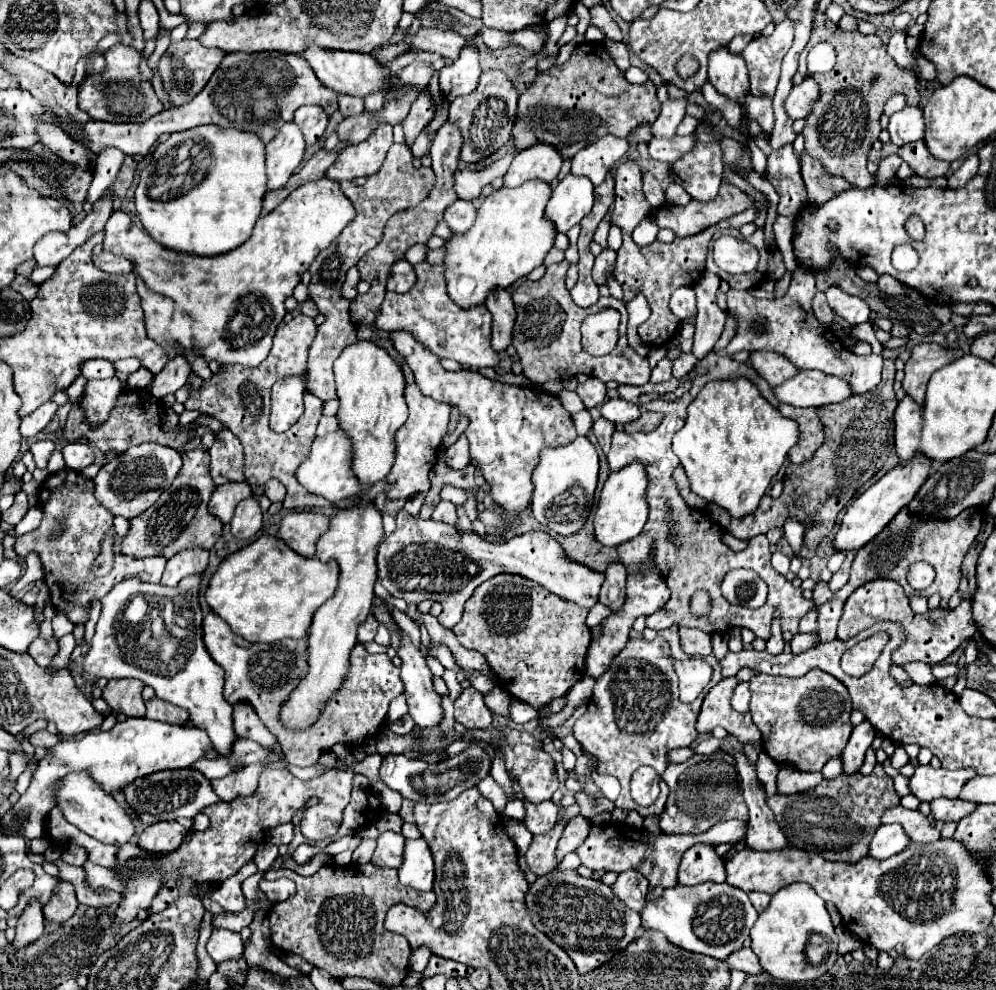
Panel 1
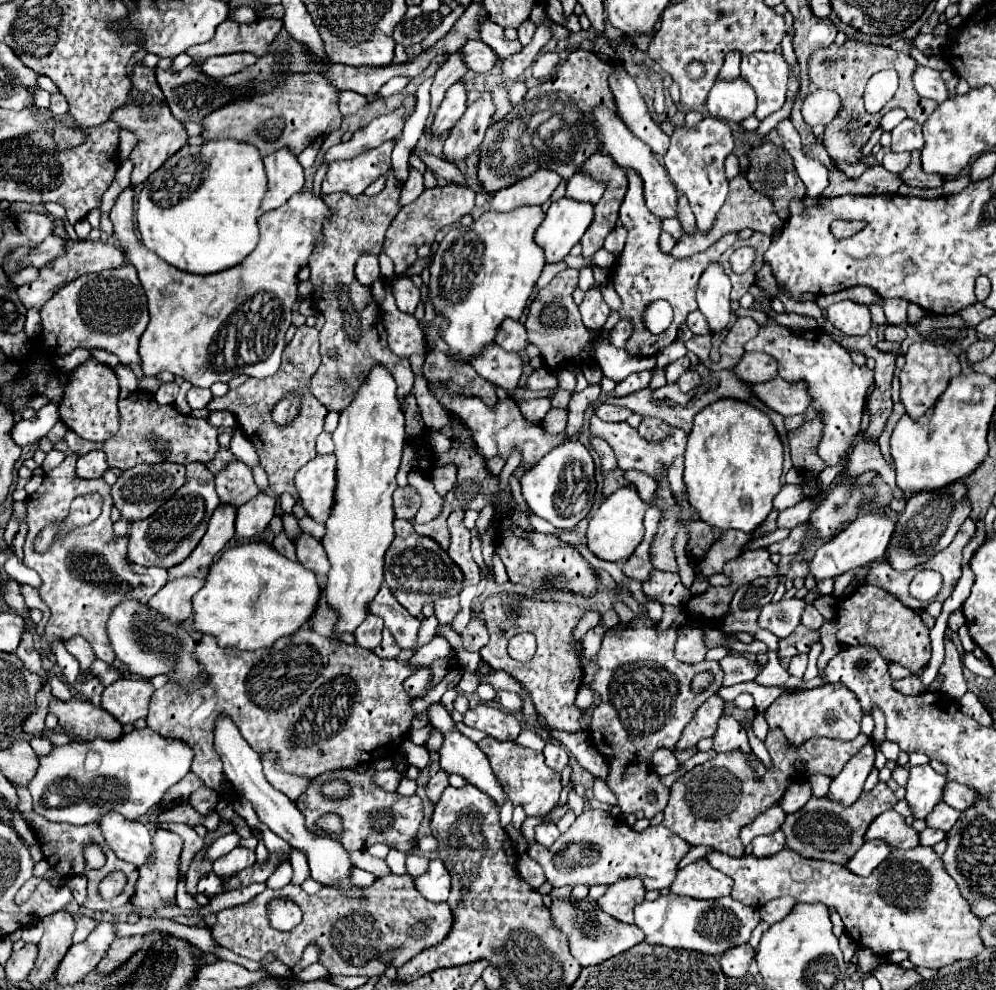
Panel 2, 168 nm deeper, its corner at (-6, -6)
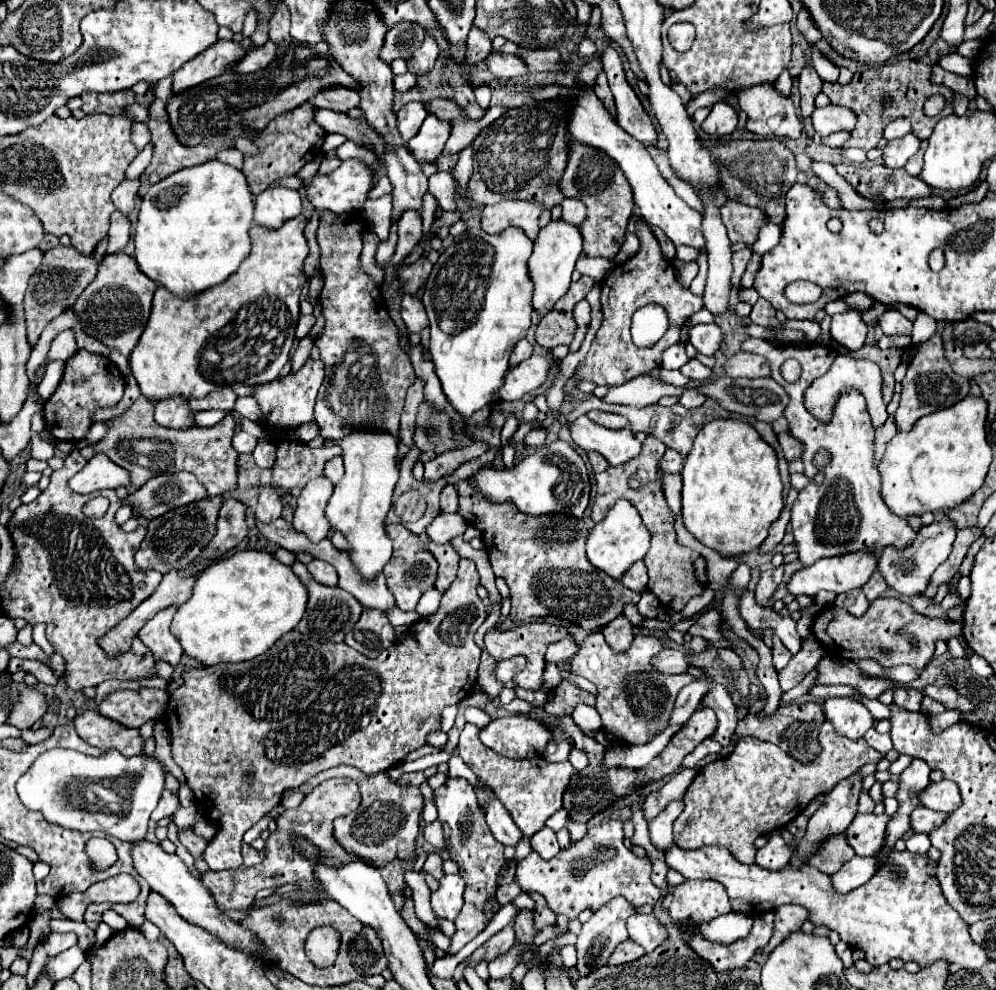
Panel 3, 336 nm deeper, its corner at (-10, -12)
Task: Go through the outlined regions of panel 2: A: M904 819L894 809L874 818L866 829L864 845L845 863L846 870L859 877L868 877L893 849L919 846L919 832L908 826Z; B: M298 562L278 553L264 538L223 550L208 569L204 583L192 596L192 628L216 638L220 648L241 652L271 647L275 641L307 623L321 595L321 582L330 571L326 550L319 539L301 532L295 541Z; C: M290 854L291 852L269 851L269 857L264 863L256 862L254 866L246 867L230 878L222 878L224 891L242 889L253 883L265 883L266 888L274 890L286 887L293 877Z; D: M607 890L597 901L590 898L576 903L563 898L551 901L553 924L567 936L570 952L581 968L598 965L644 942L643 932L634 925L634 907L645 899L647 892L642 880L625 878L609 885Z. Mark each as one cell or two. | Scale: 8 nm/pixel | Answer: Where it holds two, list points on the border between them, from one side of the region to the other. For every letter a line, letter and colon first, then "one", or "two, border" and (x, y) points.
A: two, border (865, 842), (871, 839), (879, 839), (893, 848)
B: two, border (298, 562), (301, 562), (322, 579)
C: two, border (288, 860), (285, 859), (265, 882)
D: two, border (595, 901), (596, 905), (611, 917), (633, 924)

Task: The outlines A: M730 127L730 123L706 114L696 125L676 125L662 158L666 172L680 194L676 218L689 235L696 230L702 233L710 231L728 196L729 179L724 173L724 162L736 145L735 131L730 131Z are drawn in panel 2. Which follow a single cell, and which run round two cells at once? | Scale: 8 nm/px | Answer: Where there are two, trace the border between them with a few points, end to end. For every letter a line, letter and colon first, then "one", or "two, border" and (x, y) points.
A: two, border (680, 195), (682, 194), (687, 198), (689, 208), (695, 217), (697, 229)

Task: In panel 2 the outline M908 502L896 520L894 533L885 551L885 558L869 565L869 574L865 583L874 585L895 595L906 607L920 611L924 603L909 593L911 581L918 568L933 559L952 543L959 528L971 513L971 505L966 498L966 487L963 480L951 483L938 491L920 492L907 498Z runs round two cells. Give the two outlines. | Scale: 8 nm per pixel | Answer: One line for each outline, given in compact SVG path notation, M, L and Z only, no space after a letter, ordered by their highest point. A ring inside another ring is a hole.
M963 480L938 491L920 492L907 498L908 502L896 520L894 533L885 551L885 560L895 571L920 568L952 543L959 528L971 513Z
M885 559L875 561L869 565L869 574L865 583L874 585L879 589L886 590L891 595L895 595L906 607L920 611L924 603L912 597L909 593L911 581L916 576L918 568L907 571L895 571Z

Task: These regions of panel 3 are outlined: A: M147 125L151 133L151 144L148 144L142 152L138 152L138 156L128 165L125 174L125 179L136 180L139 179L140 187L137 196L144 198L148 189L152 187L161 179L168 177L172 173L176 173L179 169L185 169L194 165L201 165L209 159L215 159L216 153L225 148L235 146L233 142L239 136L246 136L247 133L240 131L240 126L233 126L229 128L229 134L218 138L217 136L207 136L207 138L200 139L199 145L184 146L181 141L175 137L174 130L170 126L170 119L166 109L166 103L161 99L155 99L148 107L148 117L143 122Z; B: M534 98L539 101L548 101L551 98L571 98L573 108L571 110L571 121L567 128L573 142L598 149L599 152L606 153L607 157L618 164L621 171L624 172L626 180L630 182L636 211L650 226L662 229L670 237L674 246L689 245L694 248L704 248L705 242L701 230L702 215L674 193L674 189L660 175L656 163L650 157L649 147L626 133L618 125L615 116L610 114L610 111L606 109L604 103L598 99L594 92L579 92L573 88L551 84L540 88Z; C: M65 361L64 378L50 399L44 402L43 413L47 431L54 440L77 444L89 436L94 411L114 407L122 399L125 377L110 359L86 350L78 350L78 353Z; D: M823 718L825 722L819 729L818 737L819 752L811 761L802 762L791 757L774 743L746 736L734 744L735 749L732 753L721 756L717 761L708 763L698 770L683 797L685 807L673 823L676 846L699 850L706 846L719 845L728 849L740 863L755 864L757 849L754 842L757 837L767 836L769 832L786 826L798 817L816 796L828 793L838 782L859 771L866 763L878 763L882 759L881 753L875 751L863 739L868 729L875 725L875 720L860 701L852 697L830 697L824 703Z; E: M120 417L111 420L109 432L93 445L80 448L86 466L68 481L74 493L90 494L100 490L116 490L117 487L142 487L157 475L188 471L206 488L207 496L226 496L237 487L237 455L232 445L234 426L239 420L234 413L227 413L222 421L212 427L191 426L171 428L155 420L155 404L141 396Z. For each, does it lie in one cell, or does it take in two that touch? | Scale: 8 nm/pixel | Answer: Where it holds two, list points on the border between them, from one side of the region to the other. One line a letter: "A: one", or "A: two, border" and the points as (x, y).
A: two, border (151, 143), (151, 159), (139, 178)
B: one
C: one
D: two, border (825, 722), (828, 721), (834, 730), (843, 736), (850, 739), (862, 738)
E: two, border (86, 462), (95, 454), (105, 454), (126, 471), (130, 486)

